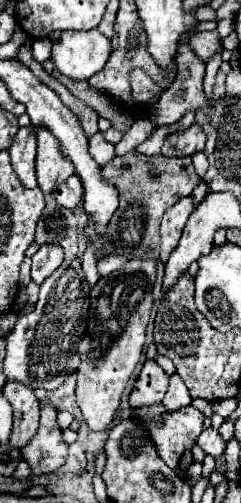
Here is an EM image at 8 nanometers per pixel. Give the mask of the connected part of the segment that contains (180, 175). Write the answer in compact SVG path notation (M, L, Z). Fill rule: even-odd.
M126 153L122 157L114 157L108 165L102 167L102 177L116 187L120 205L112 215L112 223L108 227L108 239L116 245L114 255L124 255L126 259L158 259L160 253L160 219L166 209L170 209L180 197L192 195L192 189L198 185L200 177L192 167L190 157L164 157L164 155L140 155Z

